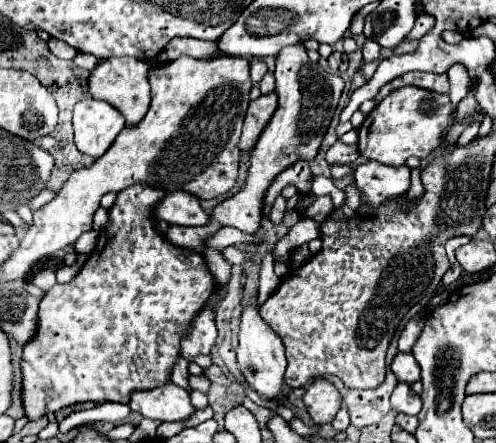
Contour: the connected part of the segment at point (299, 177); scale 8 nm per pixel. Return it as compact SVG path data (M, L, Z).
M299 161L299 163L295 163L291 169L285 169L285 171L273 181L273 185L269 187L267 197L265 197L265 201L267 201L267 203L265 203L265 209L269 209L269 207L273 205L275 197L281 193L281 189L283 189L285 185L295 185L301 193L311 191L309 177L311 177L311 169L309 169L309 165L307 165L305 161Z

